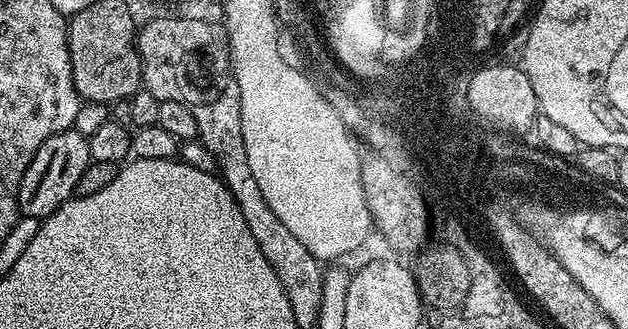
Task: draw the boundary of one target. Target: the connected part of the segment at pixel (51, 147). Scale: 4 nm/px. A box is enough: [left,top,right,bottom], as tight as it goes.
[19,129,93,221]

